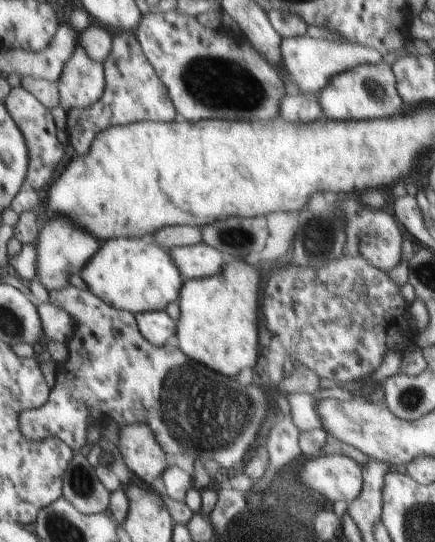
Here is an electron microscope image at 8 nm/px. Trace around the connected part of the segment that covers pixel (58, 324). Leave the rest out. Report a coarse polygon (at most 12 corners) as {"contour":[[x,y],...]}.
{"contour":[[36,302],[41,345],[64,343],[75,321],[50,302]]}

